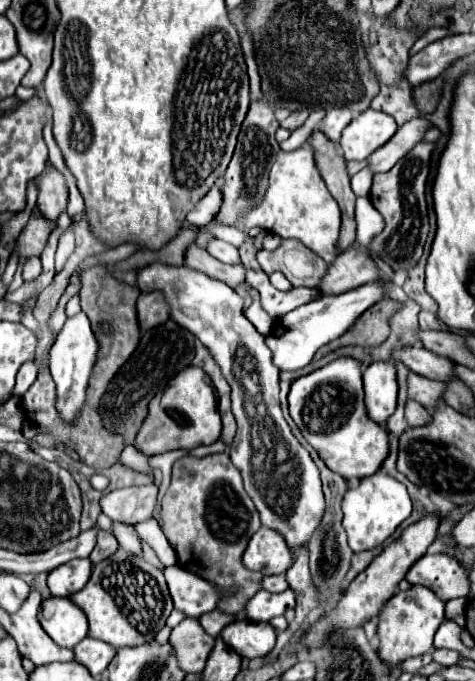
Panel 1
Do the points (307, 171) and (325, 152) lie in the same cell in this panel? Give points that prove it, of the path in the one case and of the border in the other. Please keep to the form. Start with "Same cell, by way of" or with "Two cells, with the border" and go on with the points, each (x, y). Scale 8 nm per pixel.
Two cells, with the border (308, 143), (310, 143), (313, 149), (316, 165), (326, 182), (326, 187), (336, 200), (336, 203), (338, 203), (341, 211), (341, 227), (336, 246)

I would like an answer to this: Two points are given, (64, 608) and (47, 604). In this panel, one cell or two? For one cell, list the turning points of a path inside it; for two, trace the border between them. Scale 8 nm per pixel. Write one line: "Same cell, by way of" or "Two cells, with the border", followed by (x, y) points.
Same cell, by way of (55, 602)

